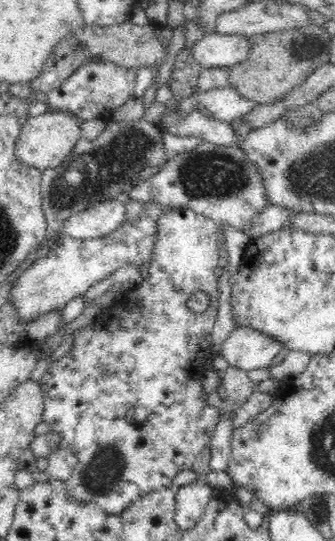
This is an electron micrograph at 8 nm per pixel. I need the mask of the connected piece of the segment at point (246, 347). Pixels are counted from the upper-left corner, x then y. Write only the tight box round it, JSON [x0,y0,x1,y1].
[222,325,283,371]

